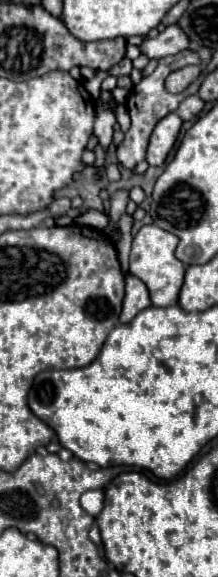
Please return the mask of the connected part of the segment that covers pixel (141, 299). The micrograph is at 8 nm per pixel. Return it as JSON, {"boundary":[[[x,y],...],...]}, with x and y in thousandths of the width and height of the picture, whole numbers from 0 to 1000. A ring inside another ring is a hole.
{"boundary":[[[583,475],[573,496],[583,496],[583,503],[573,503],[573,516],[564,516],[560,539],[546,549],[546,556],[564,562],[601,558],[647,537],[693,530],[683,503],[638,482]]]}

